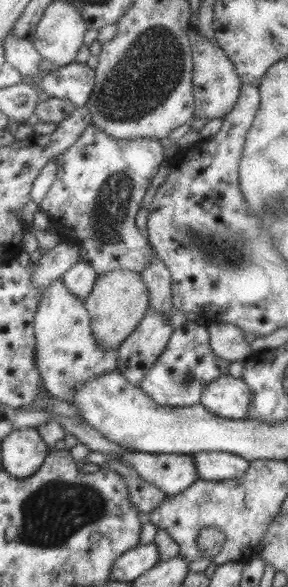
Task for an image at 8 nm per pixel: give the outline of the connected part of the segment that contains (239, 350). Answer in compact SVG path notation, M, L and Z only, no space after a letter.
M232 323L209 325L209 348L211 352L228 362L244 361L251 355L251 345L245 342L244 332Z

